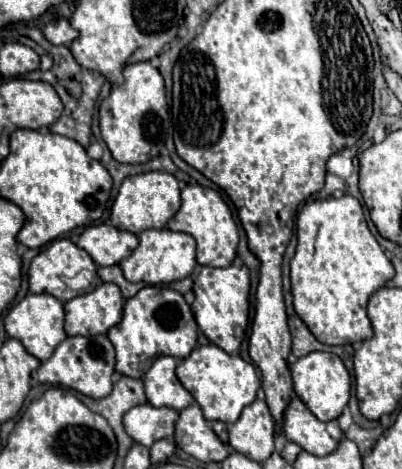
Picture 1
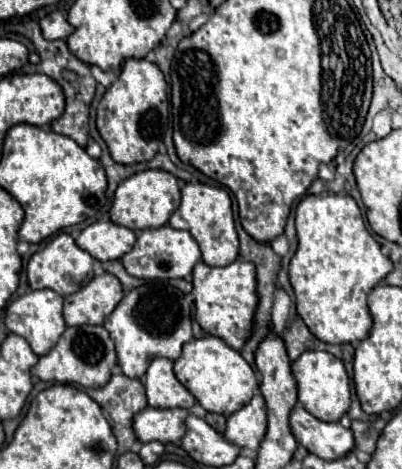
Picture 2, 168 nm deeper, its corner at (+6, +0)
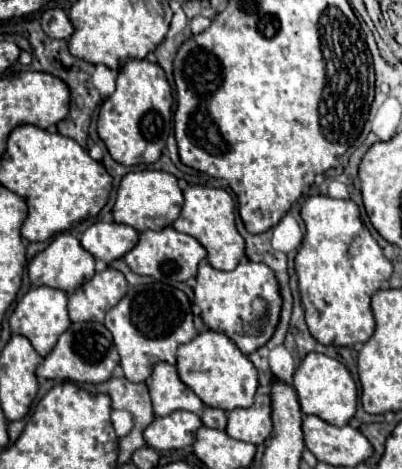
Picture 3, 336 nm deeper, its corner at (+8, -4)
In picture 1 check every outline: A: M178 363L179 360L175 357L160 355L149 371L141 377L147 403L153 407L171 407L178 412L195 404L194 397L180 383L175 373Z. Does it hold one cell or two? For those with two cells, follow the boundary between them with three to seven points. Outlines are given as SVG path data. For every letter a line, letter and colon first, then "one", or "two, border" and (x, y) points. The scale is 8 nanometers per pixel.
A: one

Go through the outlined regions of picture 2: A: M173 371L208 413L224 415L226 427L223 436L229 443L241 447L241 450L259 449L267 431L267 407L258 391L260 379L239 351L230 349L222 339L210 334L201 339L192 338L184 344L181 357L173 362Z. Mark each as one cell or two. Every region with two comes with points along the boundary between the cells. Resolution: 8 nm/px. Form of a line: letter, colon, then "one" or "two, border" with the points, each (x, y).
A: two, border (257, 390), (248, 402), (232, 412), (227, 418)

